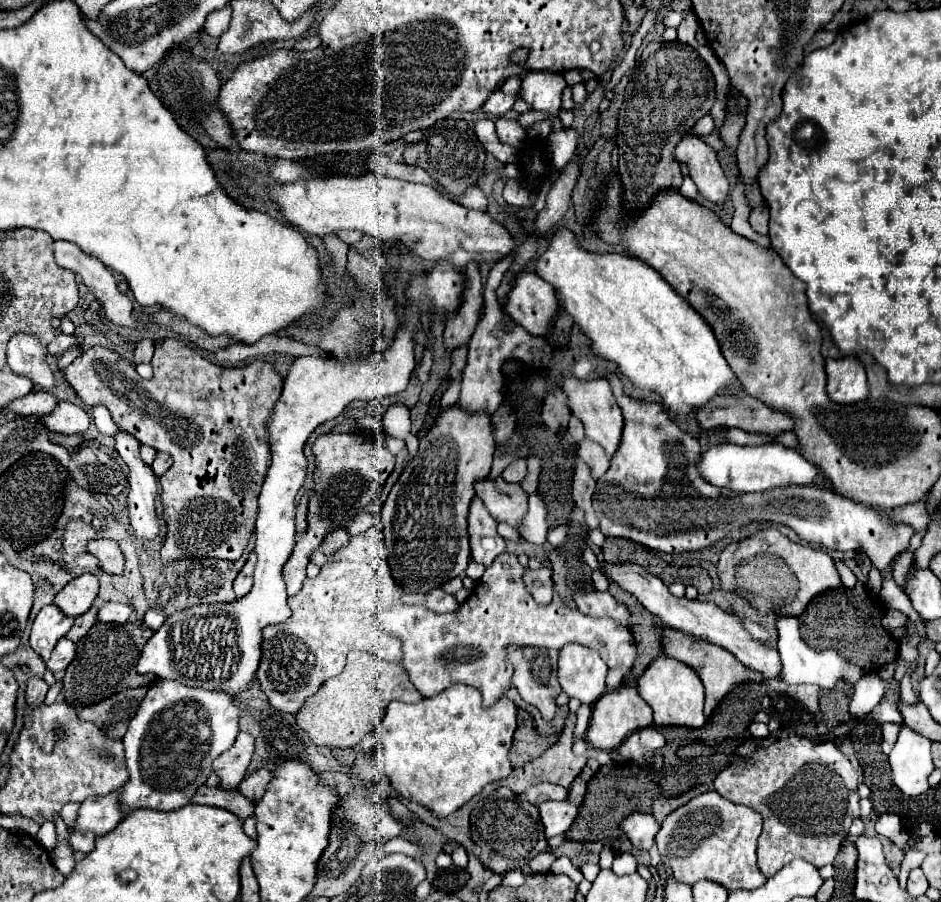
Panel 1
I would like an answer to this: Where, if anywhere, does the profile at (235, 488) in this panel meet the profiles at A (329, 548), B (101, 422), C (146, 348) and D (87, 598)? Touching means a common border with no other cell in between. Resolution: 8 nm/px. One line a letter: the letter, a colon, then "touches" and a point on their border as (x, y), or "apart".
A: apart
B: touches (110, 415)
C: touches (153, 353)
D: apart

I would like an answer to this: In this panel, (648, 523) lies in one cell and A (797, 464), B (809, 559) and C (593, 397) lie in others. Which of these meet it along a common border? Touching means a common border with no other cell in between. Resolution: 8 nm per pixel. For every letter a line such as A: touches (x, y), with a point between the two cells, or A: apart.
A: touches (743, 491)
B: touches (820, 547)
C: touches (621, 412)

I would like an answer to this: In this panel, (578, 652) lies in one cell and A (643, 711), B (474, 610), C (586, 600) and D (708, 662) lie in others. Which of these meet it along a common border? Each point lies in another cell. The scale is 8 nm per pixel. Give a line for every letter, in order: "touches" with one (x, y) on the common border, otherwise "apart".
A: touches (599, 697)
B: touches (597, 652)
C: apart
D: apart

